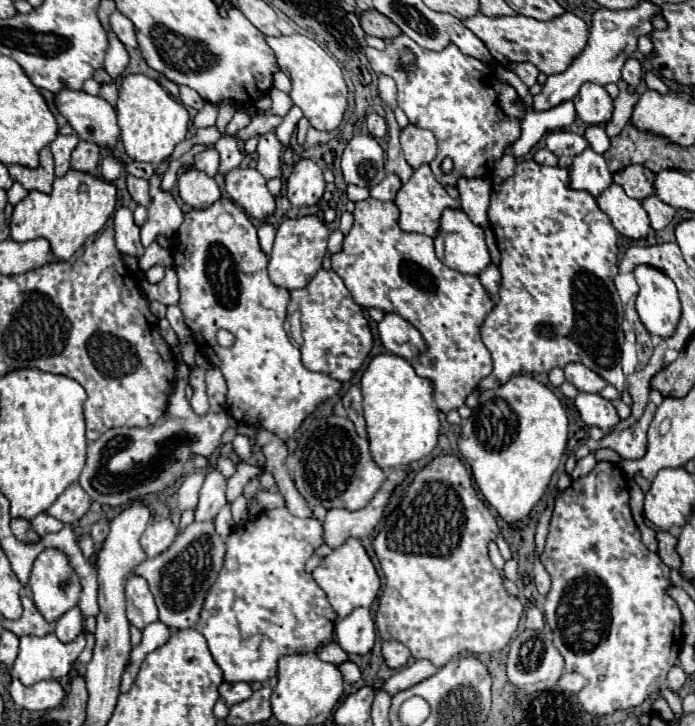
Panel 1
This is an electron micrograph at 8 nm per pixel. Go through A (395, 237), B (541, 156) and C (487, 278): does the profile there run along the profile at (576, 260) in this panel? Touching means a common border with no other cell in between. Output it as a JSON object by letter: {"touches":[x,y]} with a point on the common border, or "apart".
{"A":{"touches":[484,343]},"B":{"touches":[543,164]},"C":{"touches":[500,282]}}

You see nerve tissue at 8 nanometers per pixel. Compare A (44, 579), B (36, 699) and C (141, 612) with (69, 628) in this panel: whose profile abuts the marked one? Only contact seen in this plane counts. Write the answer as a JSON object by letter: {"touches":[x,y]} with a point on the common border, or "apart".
{"A":{"touches":[64,613]},"B":"apart","C":"apart"}

